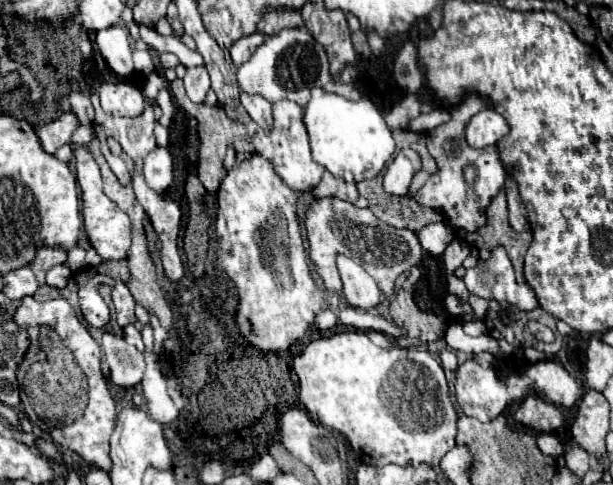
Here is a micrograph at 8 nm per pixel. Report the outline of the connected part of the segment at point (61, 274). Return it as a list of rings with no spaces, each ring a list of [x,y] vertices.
[[[56,265],[46,273],[46,283],[52,285],[52,287],[62,289],[62,287],[66,287],[70,275],[72,275],[72,271],[66,265]]]

